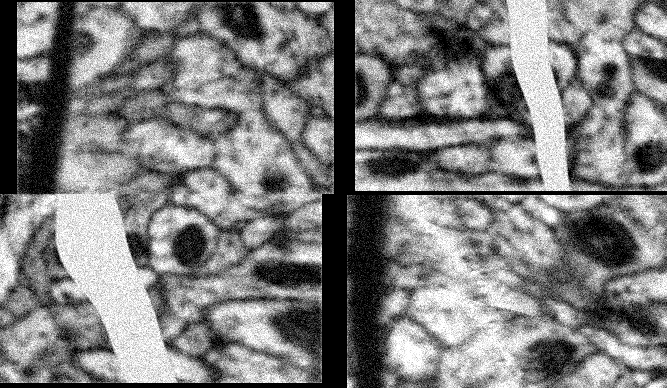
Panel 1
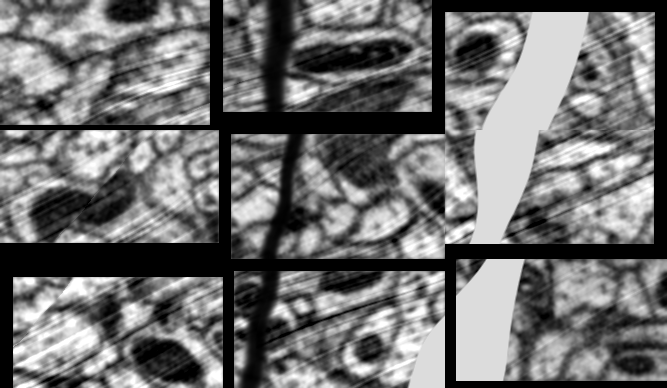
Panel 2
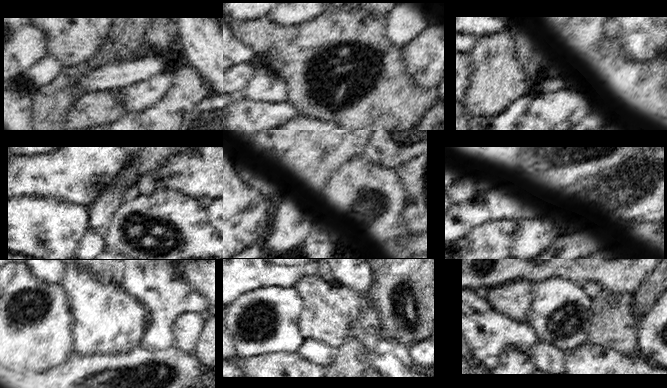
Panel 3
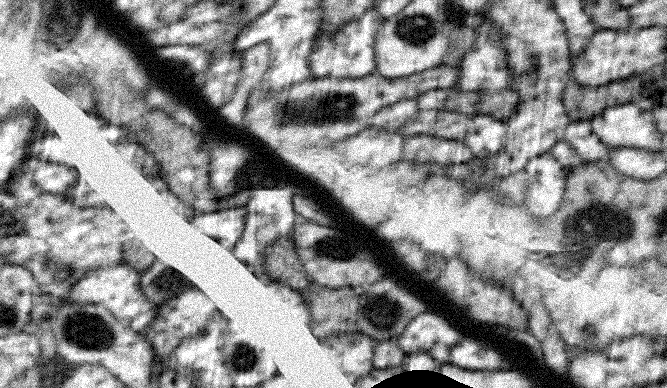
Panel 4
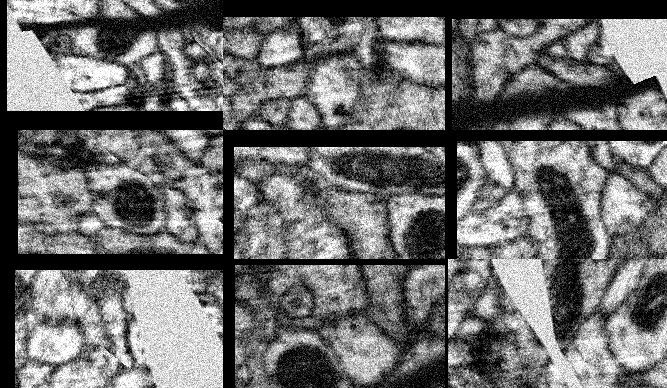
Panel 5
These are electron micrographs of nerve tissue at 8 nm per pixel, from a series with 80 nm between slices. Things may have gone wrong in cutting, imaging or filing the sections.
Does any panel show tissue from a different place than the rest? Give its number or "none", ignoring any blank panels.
none

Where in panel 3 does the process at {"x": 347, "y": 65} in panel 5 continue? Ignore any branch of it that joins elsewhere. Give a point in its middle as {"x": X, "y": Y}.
{"x": 406, "y": 22}

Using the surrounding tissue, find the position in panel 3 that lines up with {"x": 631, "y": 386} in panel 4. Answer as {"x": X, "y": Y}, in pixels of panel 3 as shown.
{"x": 13, "y": 251}

